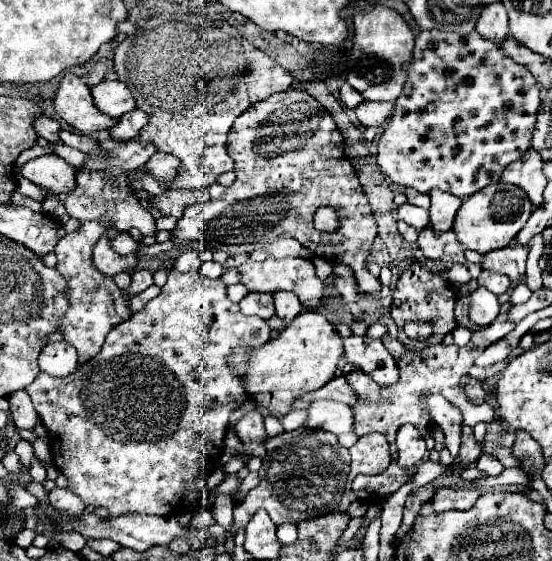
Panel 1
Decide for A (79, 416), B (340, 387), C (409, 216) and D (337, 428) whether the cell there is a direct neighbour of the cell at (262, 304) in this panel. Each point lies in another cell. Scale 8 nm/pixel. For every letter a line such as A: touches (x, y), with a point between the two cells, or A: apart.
A: touches (250, 315)
B: apart
C: apart
D: apart

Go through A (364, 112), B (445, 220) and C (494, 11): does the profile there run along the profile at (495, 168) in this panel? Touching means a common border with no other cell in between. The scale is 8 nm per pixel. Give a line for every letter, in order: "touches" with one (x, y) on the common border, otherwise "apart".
A: touches (390, 115)
B: touches (447, 191)
C: touches (487, 39)

